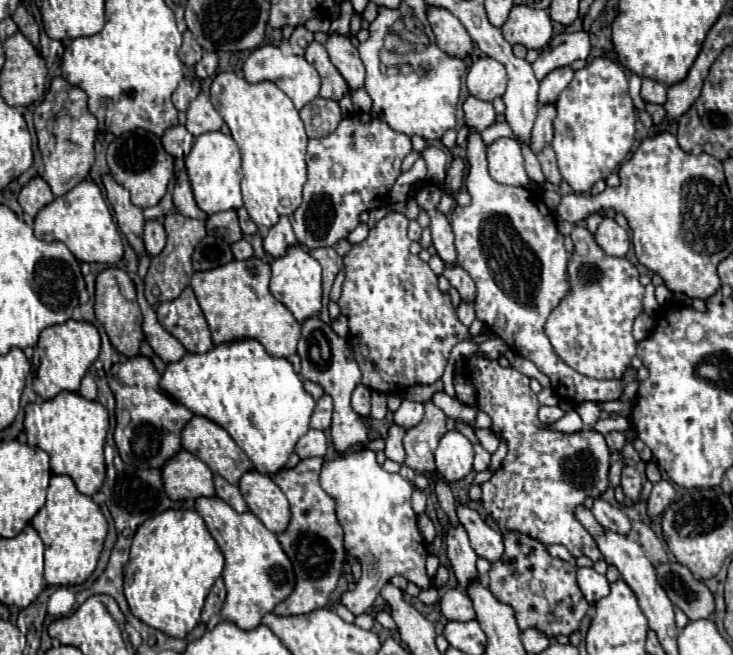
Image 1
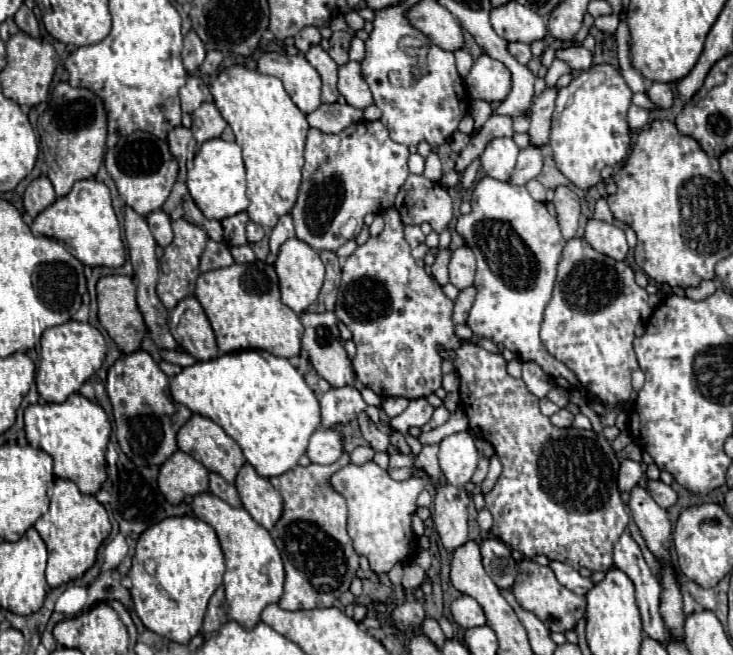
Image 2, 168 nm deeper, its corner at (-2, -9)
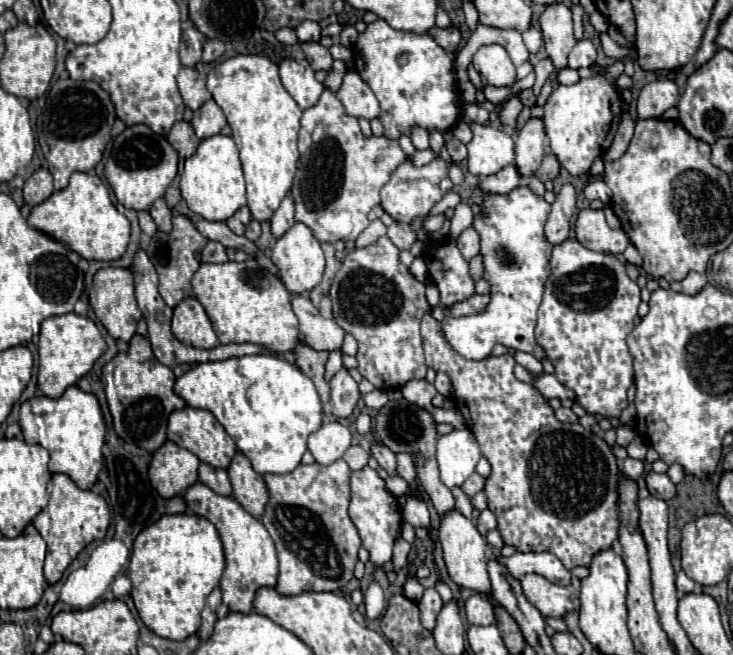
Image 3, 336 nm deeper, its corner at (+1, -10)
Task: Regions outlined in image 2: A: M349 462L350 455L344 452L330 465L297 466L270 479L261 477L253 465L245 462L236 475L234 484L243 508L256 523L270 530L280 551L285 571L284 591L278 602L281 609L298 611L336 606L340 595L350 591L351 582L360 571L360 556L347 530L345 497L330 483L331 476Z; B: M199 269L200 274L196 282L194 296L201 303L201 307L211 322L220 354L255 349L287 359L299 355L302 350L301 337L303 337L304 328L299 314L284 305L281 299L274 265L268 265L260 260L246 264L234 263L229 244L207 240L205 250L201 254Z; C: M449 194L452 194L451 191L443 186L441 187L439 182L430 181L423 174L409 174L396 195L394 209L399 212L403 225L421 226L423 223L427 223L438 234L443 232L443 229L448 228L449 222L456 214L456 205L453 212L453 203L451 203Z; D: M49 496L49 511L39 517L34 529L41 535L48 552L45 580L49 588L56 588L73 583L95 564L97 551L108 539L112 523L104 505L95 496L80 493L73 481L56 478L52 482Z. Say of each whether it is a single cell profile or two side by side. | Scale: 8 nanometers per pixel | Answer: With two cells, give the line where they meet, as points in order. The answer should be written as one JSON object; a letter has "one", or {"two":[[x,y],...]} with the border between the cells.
{"A":{"two":[[269,479],[282,499],[282,511],[270,529]]},"B":{"two":[[233,261],[226,266],[200,273]]},"C":"one","D":"one"}

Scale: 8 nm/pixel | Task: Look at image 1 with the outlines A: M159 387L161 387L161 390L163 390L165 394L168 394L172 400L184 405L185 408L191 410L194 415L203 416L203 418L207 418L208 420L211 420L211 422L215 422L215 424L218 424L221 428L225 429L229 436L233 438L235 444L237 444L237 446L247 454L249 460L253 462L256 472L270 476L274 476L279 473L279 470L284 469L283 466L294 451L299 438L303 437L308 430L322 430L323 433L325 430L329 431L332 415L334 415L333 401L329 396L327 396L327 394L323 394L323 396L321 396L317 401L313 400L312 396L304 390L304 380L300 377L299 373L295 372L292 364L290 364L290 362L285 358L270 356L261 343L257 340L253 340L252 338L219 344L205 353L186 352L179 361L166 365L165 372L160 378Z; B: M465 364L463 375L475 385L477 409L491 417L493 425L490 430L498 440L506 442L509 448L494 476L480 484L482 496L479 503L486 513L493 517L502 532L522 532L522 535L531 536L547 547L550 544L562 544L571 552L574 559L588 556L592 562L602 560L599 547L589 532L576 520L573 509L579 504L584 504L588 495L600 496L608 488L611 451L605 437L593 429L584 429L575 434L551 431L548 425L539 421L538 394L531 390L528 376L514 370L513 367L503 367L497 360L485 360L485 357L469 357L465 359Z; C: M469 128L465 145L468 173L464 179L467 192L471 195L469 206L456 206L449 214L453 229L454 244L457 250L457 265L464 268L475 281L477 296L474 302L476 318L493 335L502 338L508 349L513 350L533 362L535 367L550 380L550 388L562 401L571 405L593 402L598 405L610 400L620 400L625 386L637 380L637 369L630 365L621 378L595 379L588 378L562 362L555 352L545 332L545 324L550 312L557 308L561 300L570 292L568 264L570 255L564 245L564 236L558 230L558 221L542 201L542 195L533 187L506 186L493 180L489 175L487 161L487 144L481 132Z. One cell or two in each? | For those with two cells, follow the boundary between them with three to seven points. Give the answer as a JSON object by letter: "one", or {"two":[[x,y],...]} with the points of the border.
{"A":{"two":[[316,401],[309,419],[310,428]]},"B":"one","C":"one"}

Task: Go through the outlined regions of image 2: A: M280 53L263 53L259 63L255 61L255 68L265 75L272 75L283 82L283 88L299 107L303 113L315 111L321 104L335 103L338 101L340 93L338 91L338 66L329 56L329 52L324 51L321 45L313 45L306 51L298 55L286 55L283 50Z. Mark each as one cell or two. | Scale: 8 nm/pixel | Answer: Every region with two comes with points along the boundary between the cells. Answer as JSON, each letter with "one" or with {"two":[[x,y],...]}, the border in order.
{"A":{"two":[[304,54],[304,58],[315,69],[320,79],[320,100],[322,103]]}}

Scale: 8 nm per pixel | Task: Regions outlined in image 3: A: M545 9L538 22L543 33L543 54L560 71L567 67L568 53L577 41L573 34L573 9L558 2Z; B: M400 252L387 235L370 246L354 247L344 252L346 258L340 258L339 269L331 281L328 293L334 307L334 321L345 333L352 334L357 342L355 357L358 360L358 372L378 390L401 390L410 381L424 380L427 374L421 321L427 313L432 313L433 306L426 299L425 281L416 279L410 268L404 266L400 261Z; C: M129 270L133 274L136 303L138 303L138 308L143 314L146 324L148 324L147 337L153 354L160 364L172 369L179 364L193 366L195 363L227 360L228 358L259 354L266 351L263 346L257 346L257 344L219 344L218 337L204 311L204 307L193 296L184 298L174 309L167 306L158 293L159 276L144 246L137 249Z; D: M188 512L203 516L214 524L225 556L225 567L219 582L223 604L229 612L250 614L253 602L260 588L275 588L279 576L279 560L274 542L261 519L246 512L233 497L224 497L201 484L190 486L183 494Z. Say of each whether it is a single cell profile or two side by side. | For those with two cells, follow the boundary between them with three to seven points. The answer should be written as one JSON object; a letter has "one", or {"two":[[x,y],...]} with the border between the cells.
{"A":"one","B":"one","C":{"two":[[173,309],[170,318],[170,330],[175,337],[185,344],[204,349],[219,344]]},"D":"one"}

